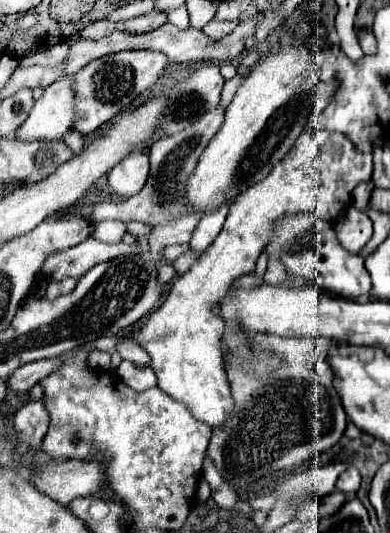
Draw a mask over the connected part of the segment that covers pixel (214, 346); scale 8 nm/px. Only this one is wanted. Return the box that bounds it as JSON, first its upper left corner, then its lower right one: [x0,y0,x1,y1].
[127,130,371,426]

